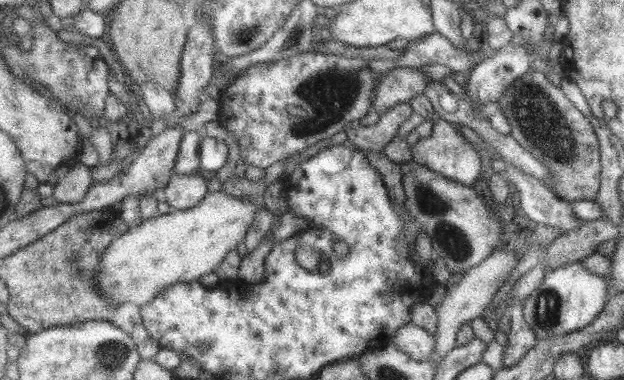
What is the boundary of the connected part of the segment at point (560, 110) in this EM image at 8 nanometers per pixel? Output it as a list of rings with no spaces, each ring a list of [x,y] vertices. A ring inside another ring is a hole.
[[[529,71],[509,84],[503,92],[499,107],[510,124],[510,135],[533,156],[537,157],[549,169],[547,187],[561,199],[569,202],[576,200],[594,200],[600,187],[600,152],[598,140],[591,124],[587,122],[579,110],[573,107],[563,92],[553,86],[546,74]]]

